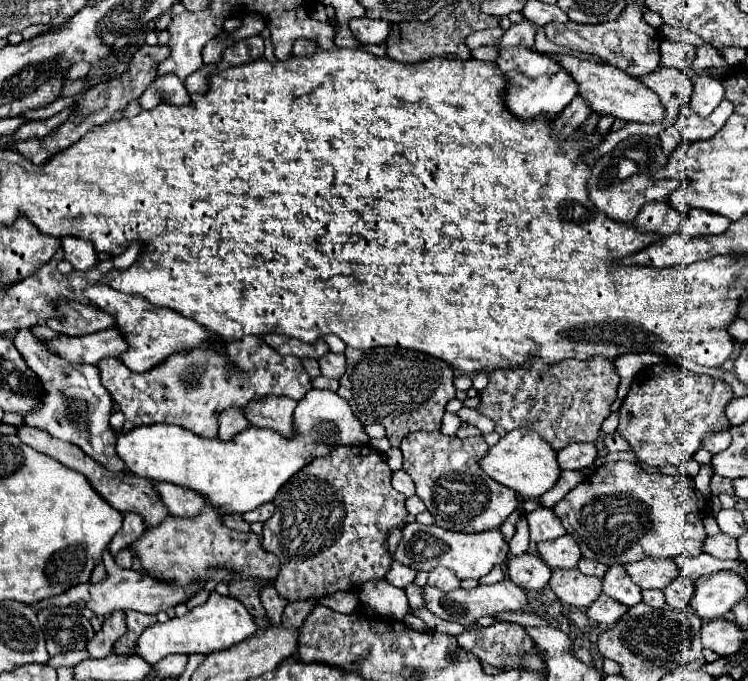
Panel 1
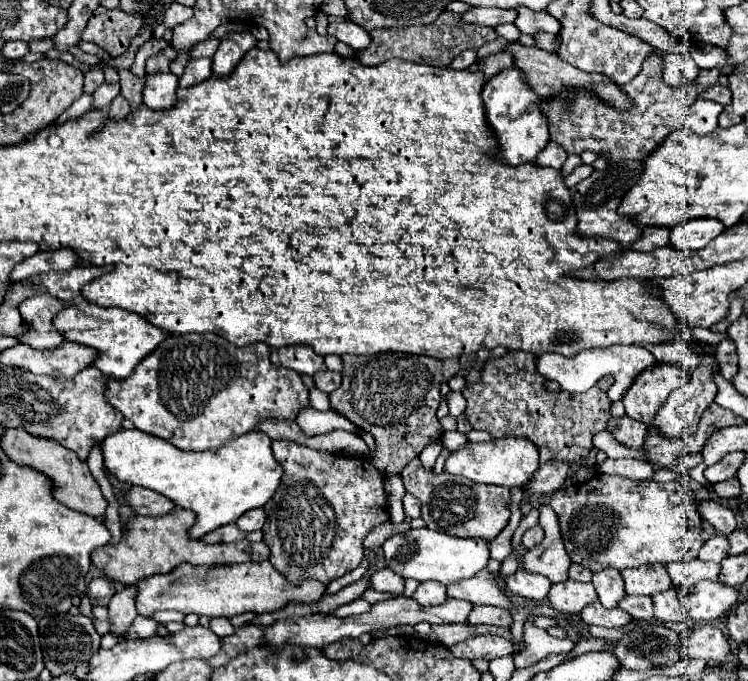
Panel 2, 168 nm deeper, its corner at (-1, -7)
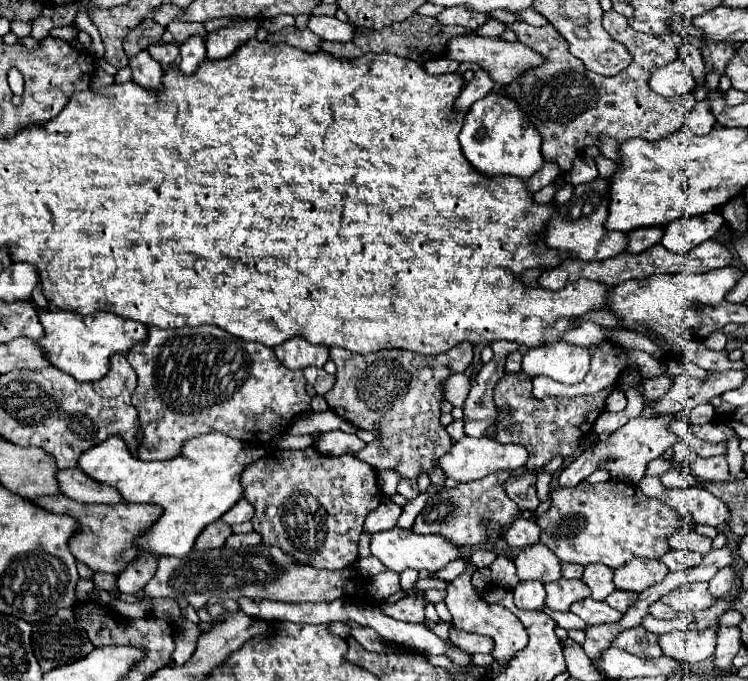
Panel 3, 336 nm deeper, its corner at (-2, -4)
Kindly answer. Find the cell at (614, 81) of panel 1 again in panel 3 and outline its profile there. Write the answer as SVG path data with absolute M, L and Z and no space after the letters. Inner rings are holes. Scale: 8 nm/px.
M463 35L463 37L455 37L451 39L451 45L447 45L447 57L449 59L457 59L457 61L475 61L479 63L483 69L487 69L491 73L491 79L497 81L499 85L511 85L513 81L521 79L525 75L525 71L531 71L539 65L545 63L543 55L533 51L531 47L515 41L503 41L503 39L489 39L489 37L481 37L481 35Z

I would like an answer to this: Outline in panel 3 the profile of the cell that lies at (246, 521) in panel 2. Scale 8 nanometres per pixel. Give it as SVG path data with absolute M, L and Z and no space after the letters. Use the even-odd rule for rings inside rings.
M239 501L239 505L235 505L235 509L227 511L221 519L229 525L235 525L235 523L245 523L245 521L251 521L251 517L255 515L255 509L249 501Z

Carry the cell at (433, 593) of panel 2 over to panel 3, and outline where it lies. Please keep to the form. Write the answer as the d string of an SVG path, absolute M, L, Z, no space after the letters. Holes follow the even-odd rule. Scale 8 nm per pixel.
M411 593L397 603L385 603L383 613L405 623L425 623L427 599L421 593Z

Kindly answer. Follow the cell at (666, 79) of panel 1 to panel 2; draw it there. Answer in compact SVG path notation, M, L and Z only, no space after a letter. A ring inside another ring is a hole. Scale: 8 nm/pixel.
M714 84L712 88L708 88L702 98L708 98L708 100L716 100L718 104L722 106L728 106L732 102L732 94L730 94L730 88L728 86L722 86L722 84Z

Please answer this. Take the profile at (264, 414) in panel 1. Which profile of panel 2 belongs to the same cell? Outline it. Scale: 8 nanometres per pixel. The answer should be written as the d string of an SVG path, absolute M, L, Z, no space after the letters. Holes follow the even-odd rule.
M278 440L272 446L278 464L282 464L282 480L276 488L270 504L264 506L266 524L262 526L264 542L270 548L270 562L272 566L282 572L290 582L298 584L306 578L320 580L330 584L332 580L340 578L342 574L354 570L362 556L364 546L362 538L376 526L390 518L388 500L384 492L384 476L378 472L366 456L346 456L346 454L330 454L330 452L316 452L308 446L300 446L296 442Z

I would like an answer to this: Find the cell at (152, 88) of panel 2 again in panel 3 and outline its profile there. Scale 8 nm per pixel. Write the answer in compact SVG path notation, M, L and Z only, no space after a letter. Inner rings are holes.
M149 51L137 53L133 59L129 59L129 65L133 69L133 81L137 85L153 93L159 93L163 89L163 81L161 81L163 67L149 55Z

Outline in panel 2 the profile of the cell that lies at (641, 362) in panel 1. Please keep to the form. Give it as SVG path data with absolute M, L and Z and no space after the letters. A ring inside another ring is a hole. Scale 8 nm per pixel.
M610 346L610 348L596 348L596 350L590 348L590 350L578 352L578 356L570 356L570 358L558 356L558 354L542 354L536 358L538 374L544 376L546 380L558 382L566 392L572 392L572 394L582 394L582 392L590 390L602 376L612 374L616 378L616 382L608 390L608 396L612 402L622 400L622 396L628 392L630 384L634 384L636 376L654 364L656 364L656 358L642 346Z

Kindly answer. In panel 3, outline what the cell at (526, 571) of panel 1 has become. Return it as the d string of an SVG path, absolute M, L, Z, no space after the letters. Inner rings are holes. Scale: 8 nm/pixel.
M519 581L517 587L513 587L513 595L515 605L519 605L521 609L541 611L541 607L545 605L545 589L539 581Z

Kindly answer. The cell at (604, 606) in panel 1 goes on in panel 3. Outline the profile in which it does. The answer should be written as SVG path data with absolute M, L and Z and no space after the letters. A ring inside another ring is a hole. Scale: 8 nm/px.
M587 597L585 601L579 601L575 605L571 605L571 611L575 615L579 615L587 625L613 623L613 621L619 621L623 617L619 611L615 611L613 607L609 607L605 601L593 601L591 597Z

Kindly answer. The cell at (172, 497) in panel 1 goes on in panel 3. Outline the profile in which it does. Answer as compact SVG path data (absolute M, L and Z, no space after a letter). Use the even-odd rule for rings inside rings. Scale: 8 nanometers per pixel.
M79 467L59 471L57 479L59 479L59 487L61 487L63 495L67 495L75 501L81 501L81 503L107 503L107 505L125 503L125 499L121 497L121 493L115 487L101 485L99 481L85 475Z

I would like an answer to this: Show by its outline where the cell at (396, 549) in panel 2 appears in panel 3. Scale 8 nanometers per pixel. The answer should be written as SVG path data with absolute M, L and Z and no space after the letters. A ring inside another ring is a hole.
M393 527L389 531L379 531L371 537L371 553L391 571L401 573L405 569L415 569L415 571L441 571L447 567L447 563L455 559L463 559L463 551L459 545L447 541L443 535L419 535L401 527Z

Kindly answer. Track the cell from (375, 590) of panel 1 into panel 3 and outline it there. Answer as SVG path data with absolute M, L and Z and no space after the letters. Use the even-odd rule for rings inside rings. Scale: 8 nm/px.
M379 471L379 487L387 497L397 493L397 483L399 481L401 481L401 477L395 475L393 471Z

